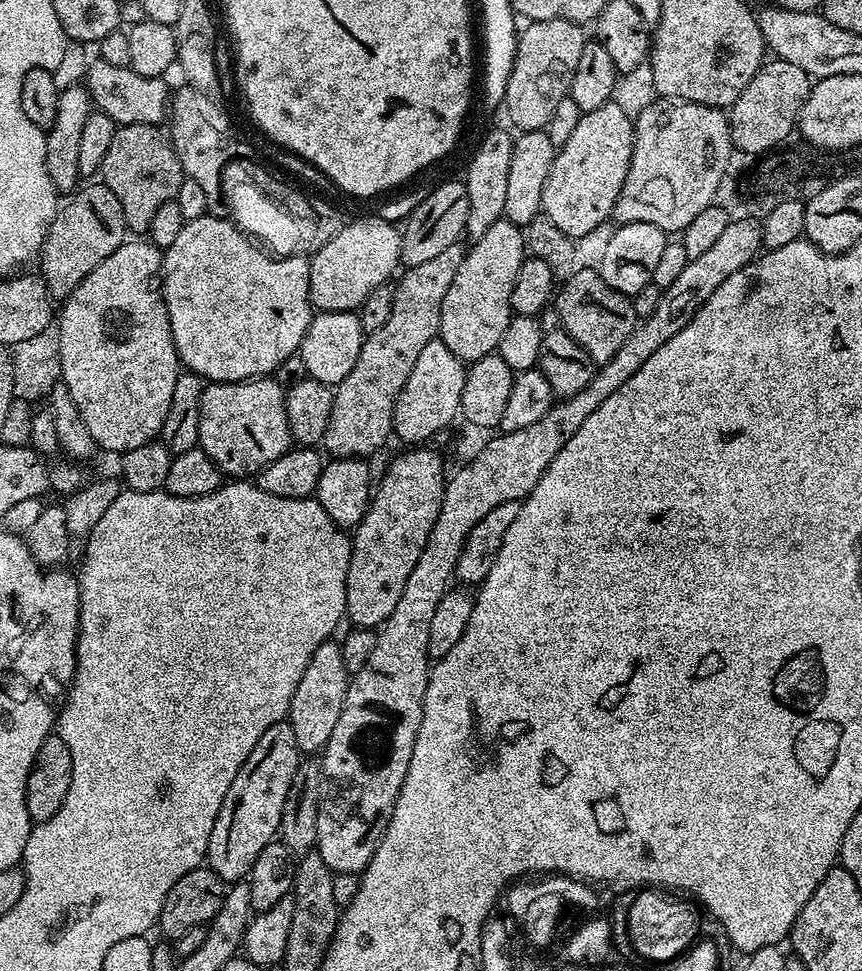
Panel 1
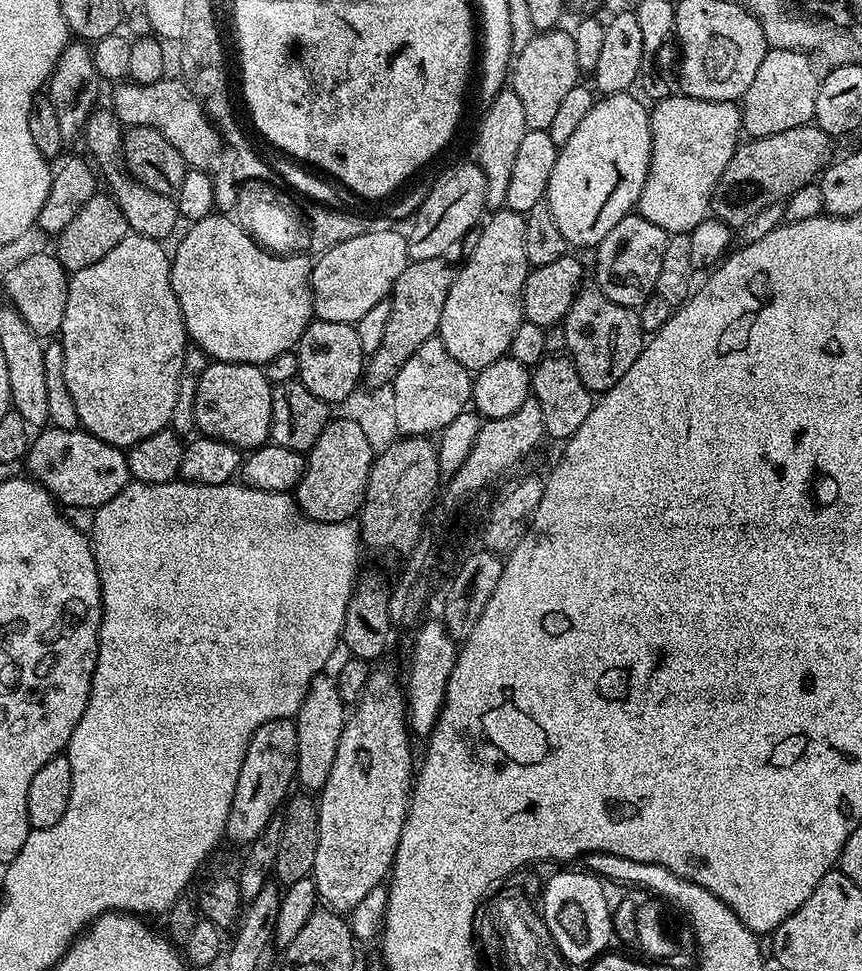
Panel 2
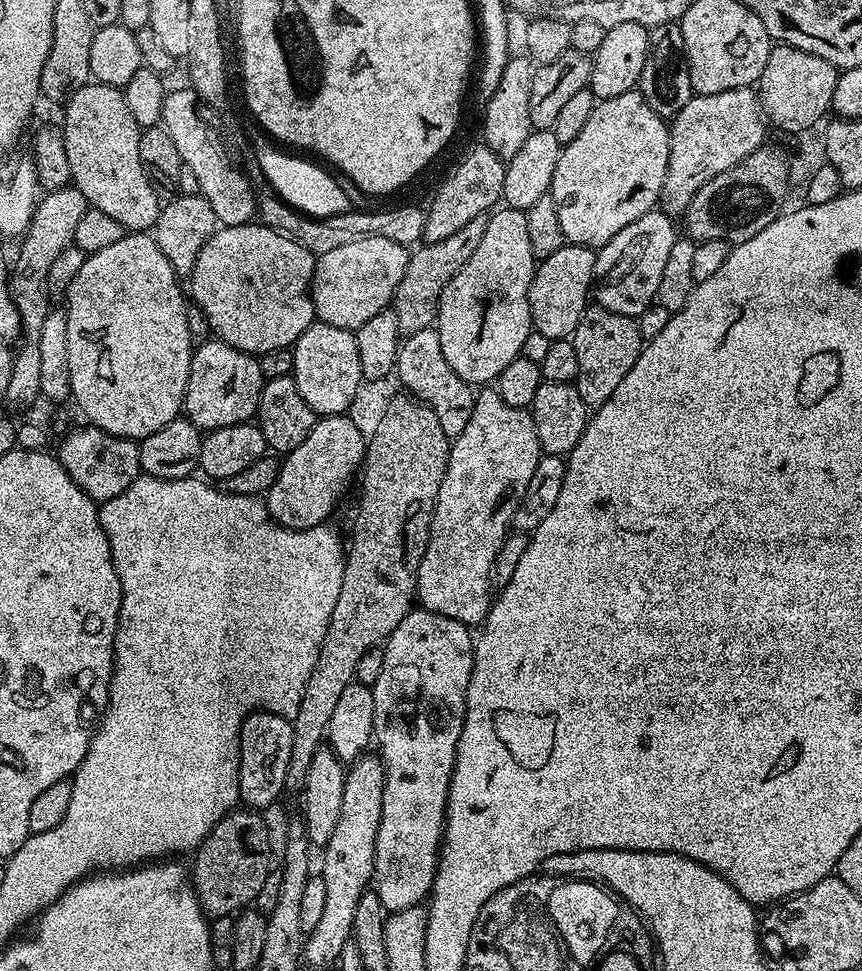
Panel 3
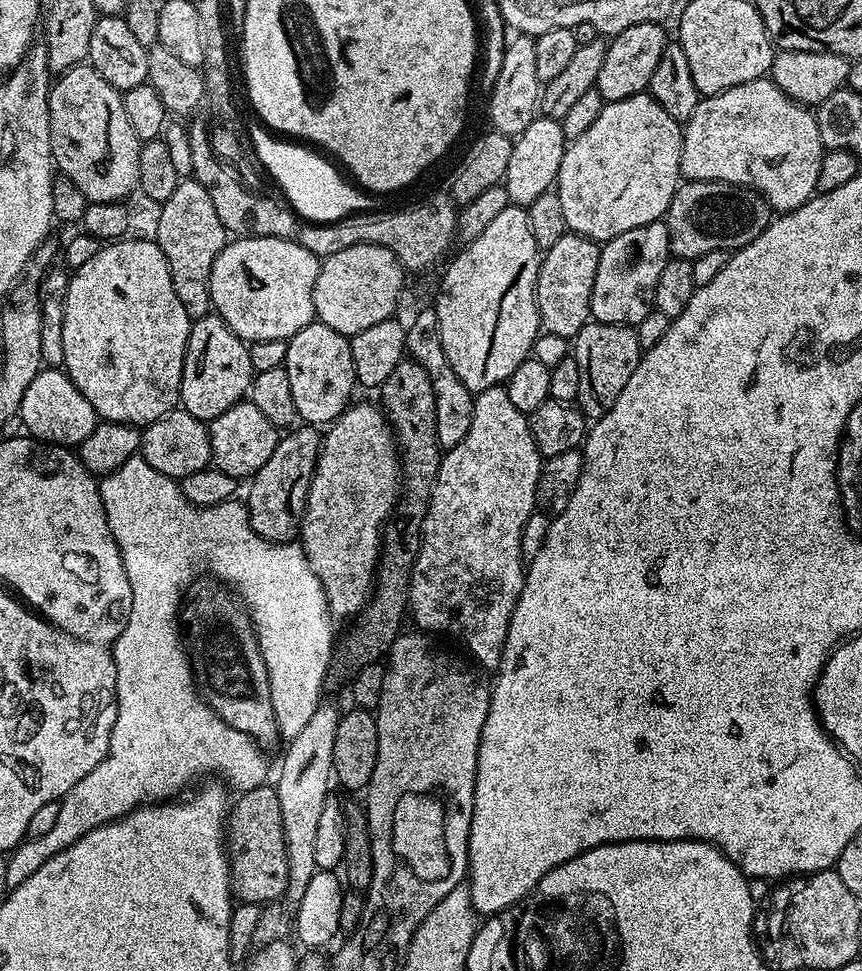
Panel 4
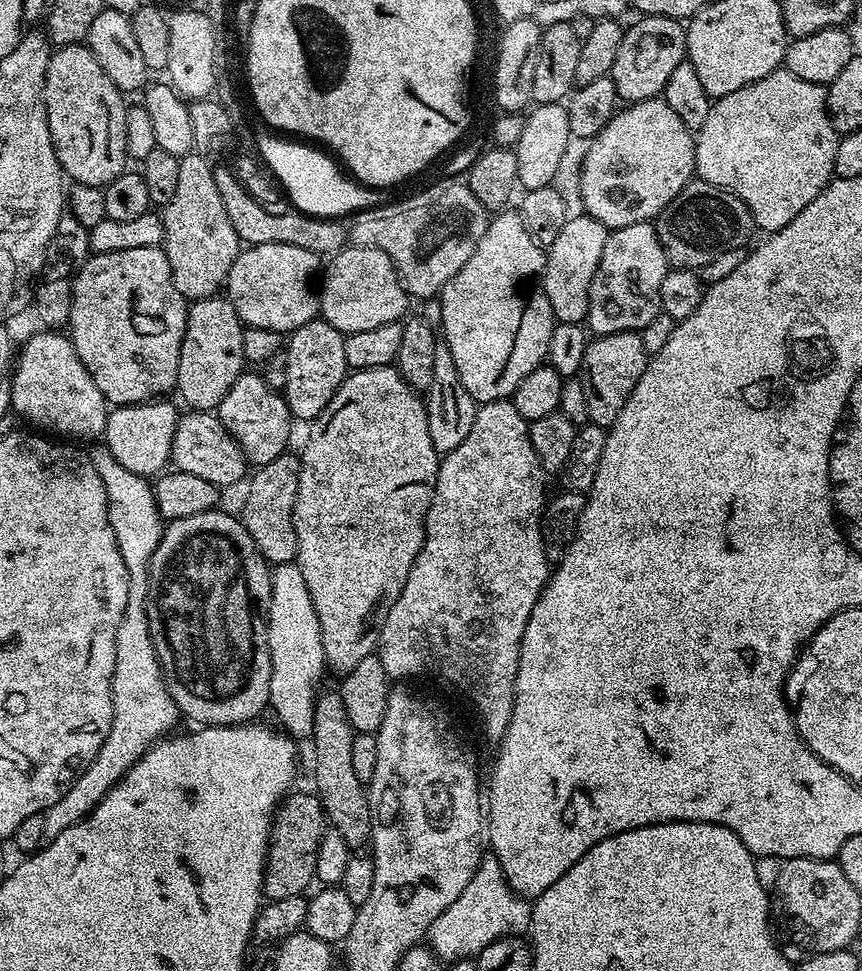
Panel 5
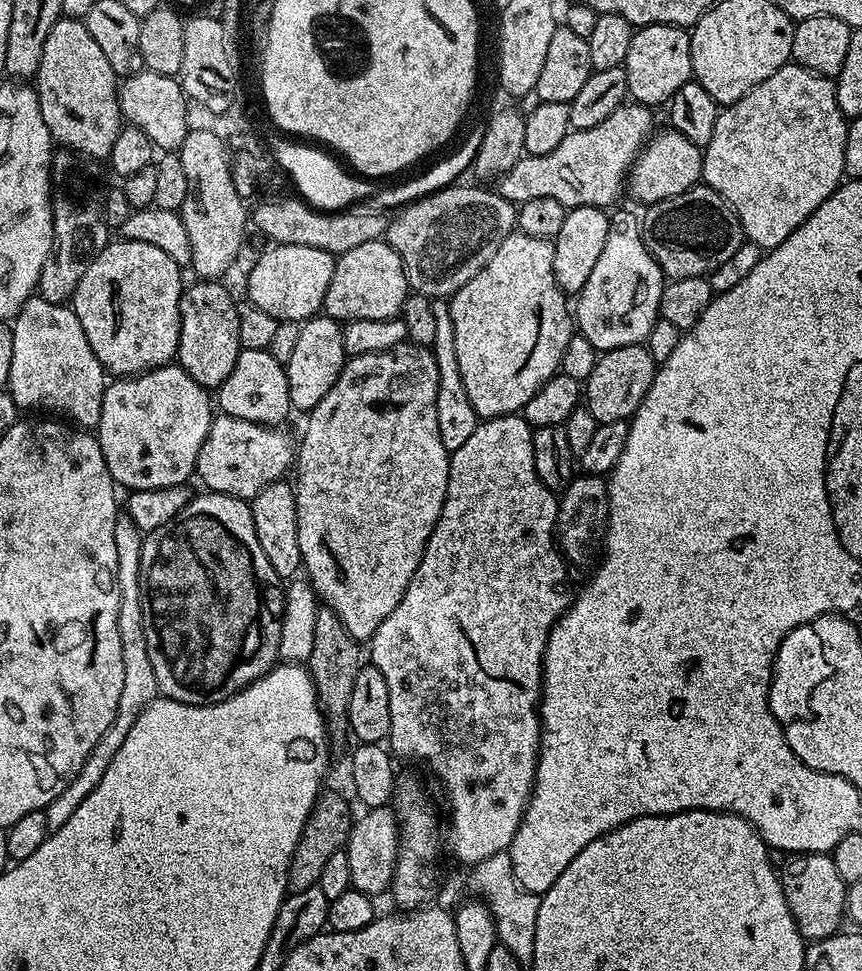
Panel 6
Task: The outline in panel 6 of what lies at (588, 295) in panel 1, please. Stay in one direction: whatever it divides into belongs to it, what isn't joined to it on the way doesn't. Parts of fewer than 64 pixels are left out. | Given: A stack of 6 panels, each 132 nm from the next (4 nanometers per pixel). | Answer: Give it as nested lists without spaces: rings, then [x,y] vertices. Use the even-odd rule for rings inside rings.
[[[644,344],[622,346],[618,350],[601,352],[596,357],[594,370],[586,381],[586,407],[594,414],[597,424],[628,420],[636,413],[636,407],[646,398],[646,390],[656,377],[658,362],[648,353]]]

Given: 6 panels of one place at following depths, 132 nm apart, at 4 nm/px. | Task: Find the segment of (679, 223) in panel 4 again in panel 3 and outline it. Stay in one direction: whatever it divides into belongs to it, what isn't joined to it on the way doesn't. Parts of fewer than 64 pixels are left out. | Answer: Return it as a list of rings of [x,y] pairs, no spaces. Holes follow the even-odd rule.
[[[765,146],[730,166],[730,170],[710,178],[710,182],[694,194],[688,211],[683,213],[682,220],[688,227],[687,239],[721,240],[735,246],[754,238],[758,230],[766,230],[785,207],[784,199],[790,191],[789,161],[789,153]]]

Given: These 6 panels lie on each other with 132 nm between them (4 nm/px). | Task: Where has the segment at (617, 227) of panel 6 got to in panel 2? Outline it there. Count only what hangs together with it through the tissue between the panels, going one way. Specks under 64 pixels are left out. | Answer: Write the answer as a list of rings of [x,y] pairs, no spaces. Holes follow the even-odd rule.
[[[630,214],[606,234],[606,238],[595,249],[596,280],[595,287],[610,298],[627,308],[639,310],[656,290],[658,270],[662,266],[662,253],[666,251],[669,233],[662,231],[654,222],[646,222],[638,214]]]

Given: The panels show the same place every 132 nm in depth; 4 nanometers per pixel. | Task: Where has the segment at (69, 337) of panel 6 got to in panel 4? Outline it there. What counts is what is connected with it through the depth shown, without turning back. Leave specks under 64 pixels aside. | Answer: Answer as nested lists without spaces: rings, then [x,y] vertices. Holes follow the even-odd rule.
[[[56,366],[45,367],[34,378],[34,382],[30,382],[29,389],[22,397],[18,420],[24,423],[23,431],[27,435],[45,444],[58,444],[71,449],[86,442],[98,423],[94,406],[82,398],[78,386],[74,386],[67,372]]]

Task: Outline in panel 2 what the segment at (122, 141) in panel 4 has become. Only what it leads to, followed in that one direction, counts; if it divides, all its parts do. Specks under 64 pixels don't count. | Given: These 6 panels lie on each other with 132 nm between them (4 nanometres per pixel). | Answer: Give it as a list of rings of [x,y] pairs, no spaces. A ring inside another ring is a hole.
[[[103,106],[93,110],[84,124],[83,140],[85,146],[88,147],[87,155],[90,157],[91,163],[98,169],[103,183],[104,180],[108,183],[107,191],[110,193],[112,201],[122,210],[129,229],[138,236],[145,236],[161,242],[167,241],[167,236],[175,230],[176,224],[178,225],[175,199],[171,196],[151,192],[149,188],[142,186],[128,175],[122,163],[122,125],[116,119],[115,114]]]

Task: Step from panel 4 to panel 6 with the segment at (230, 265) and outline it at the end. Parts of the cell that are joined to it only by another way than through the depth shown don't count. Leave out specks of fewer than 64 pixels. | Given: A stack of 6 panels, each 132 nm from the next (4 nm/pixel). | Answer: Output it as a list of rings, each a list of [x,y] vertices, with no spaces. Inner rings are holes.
[[[268,246],[248,272],[247,303],[266,310],[266,314],[279,321],[309,320],[323,309],[335,265],[336,257],[326,250],[314,250],[314,246]]]

